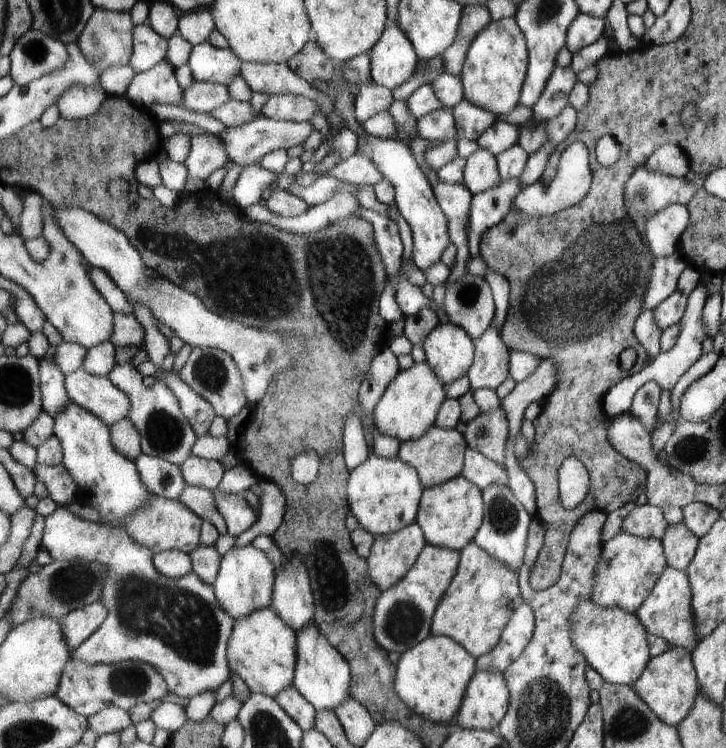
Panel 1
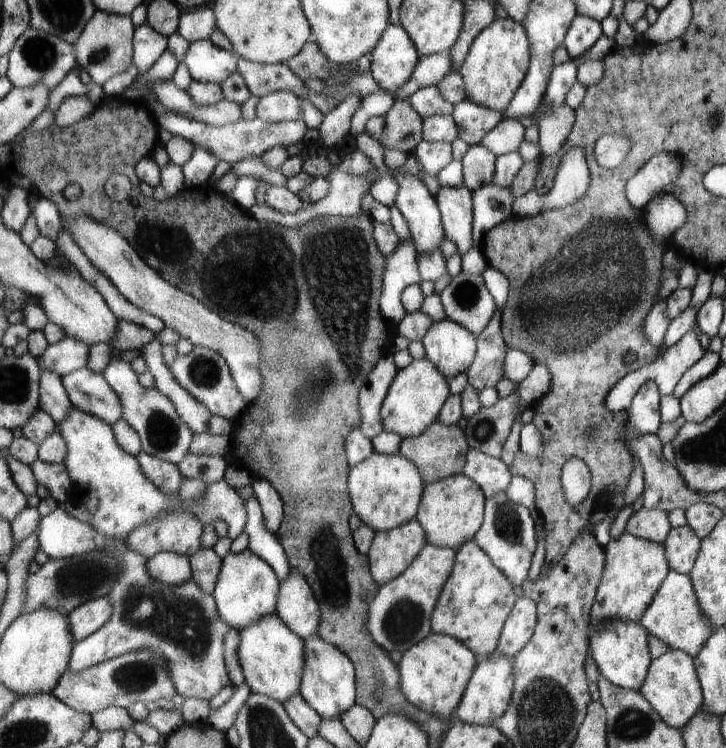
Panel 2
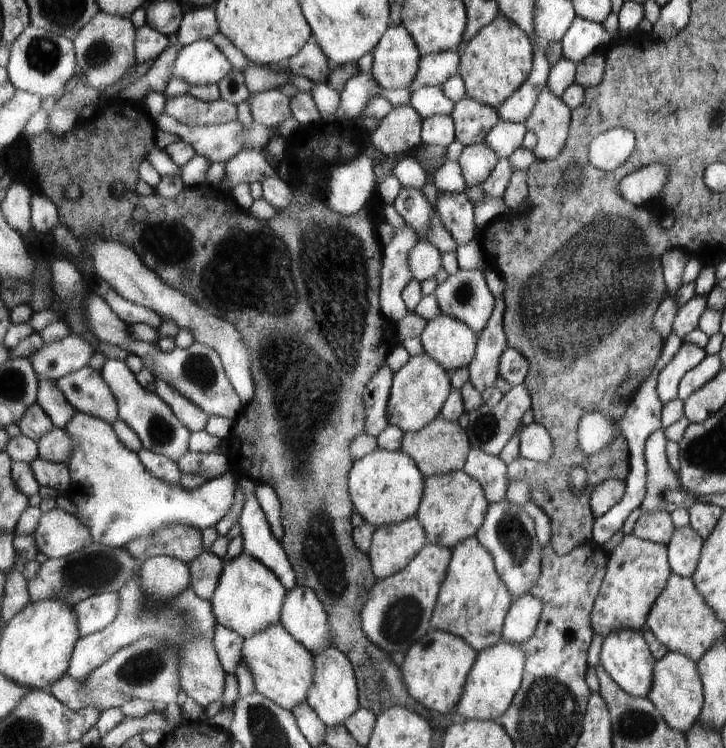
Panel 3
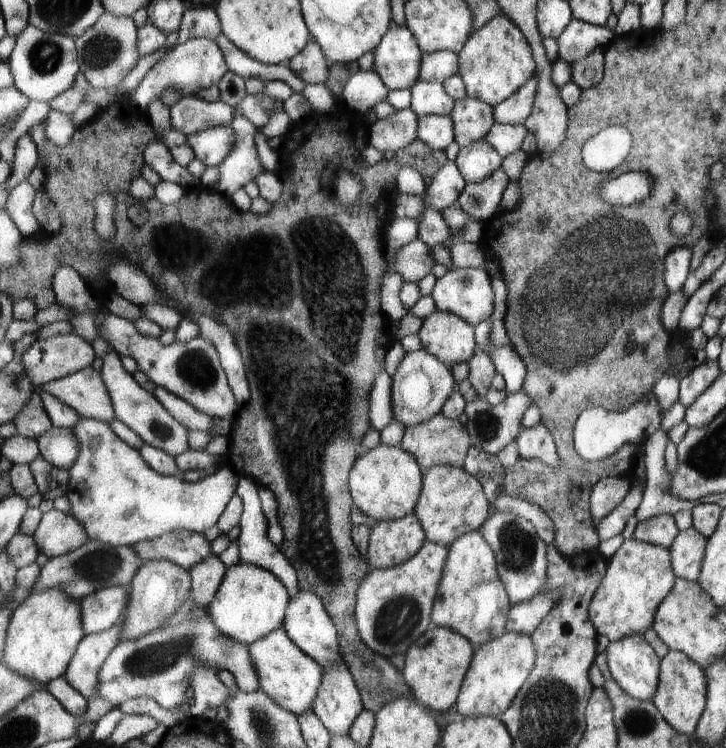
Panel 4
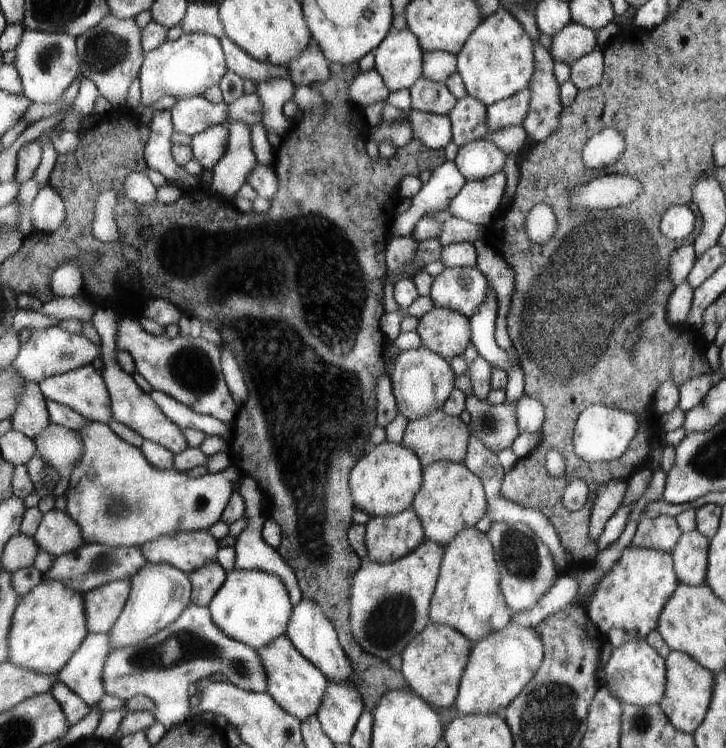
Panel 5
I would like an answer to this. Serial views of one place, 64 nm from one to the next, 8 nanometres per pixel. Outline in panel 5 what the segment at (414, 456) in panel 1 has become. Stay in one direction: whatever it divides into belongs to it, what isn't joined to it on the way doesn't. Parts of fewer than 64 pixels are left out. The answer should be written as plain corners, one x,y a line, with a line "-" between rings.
440,409
430,416
411,421
403,438
403,446
409,447
421,459
423,466
429,466
439,461
449,461
461,464
468,456
468,446
471,431
459,416
449,415

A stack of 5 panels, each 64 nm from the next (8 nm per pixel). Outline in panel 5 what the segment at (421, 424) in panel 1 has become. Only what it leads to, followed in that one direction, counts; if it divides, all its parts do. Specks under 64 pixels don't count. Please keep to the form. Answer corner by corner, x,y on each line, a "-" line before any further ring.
428,347
400,352
389,375
394,385
394,396
398,410
411,422
430,416
439,411
448,402
456,389
455,372
449,360
431,351

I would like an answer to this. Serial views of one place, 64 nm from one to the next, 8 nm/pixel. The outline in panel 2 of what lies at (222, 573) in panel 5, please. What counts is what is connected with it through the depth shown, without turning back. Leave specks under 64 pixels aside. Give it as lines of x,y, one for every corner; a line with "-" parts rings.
201,548
197,554
190,557
192,578
205,590
212,594
221,574
223,559
214,548

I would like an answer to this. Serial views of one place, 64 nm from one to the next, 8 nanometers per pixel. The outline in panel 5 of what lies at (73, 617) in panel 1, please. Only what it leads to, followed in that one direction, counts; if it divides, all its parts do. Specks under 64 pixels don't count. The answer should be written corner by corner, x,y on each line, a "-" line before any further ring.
116,580
86,593
85,614
90,633
113,630
130,597
132,581

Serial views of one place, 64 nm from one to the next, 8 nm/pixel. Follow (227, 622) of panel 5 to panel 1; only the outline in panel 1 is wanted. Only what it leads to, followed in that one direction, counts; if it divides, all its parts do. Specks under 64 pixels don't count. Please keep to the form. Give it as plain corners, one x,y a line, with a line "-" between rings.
253,544
243,547
235,546
222,556
214,590
221,606
232,615
234,620
241,620
253,614
255,610
269,608
273,604
275,581
276,568
263,550
255,548

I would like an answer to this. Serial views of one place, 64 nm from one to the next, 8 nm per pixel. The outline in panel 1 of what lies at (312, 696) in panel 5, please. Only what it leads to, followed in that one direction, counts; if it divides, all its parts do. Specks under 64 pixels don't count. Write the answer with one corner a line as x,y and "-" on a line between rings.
271,607
255,610
247,618
234,620
232,637
228,644
228,663
231,672
239,674
254,694
273,698
289,686
297,670
297,633

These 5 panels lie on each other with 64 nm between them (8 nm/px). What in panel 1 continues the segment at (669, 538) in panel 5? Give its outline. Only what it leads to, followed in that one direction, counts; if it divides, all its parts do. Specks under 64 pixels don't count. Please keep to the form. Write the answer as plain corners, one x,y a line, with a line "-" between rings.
643,504
631,508
625,514
621,522
621,532
636,537
661,540
667,526
659,507

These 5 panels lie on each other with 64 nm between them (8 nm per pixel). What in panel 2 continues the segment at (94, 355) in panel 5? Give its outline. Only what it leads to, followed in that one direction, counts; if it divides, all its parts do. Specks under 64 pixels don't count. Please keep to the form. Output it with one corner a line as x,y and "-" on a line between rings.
67,338
57,344
49,345
45,354
41,356
41,370
51,370
57,372
62,377
85,368
89,360
90,346
81,340

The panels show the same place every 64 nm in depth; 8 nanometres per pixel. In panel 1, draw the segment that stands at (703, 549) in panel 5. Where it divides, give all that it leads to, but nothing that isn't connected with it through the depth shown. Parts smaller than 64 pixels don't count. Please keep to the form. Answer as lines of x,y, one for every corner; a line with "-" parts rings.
679,522
668,525
660,541
666,566
684,571
695,554
698,538
691,534
682,522

